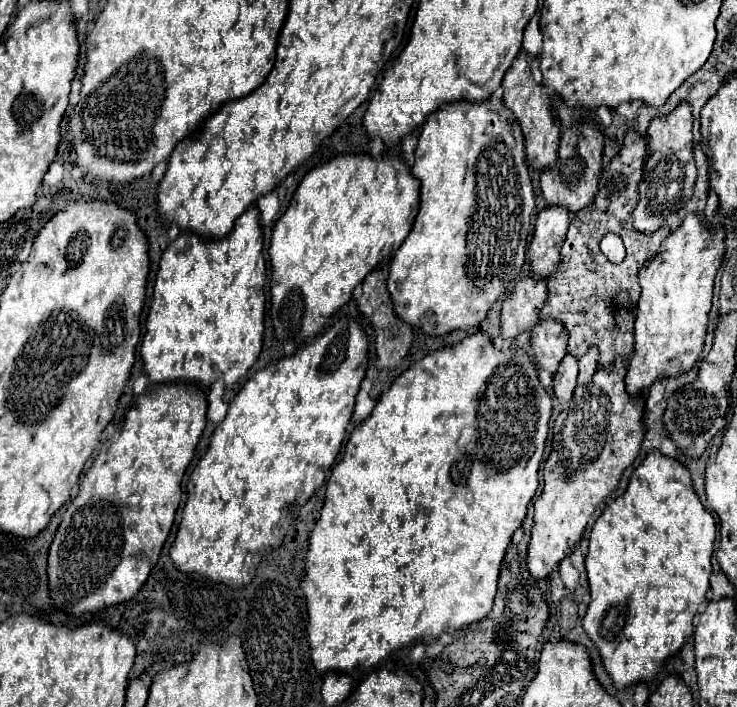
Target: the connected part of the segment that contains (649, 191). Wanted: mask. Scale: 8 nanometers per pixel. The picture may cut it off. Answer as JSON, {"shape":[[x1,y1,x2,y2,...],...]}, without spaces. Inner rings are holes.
{"shape":[[687,101,679,103,669,115,655,117,647,129,649,137,649,157,643,167,643,179,639,185,639,205,633,213,633,225,641,233,653,233,663,223,667,213,681,209,695,185,695,159,693,159,693,115]]}

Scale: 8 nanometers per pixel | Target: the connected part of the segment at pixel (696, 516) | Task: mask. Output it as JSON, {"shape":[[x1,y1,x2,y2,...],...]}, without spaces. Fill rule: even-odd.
{"shape":[[657,449,633,471,627,491,609,503,595,521,585,557,591,603,583,617,583,627,597,645,603,665,617,689,653,679,661,671,665,657,681,651,685,641,693,635,693,619,705,601,713,573,711,553,715,535,715,517,707,513,699,501,689,471,677,459]]}

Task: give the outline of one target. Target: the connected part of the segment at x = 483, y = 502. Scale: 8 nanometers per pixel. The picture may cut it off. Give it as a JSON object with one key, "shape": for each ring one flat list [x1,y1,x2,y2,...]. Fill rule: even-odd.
{"shape":[[483,331,465,337,457,345,447,345,429,353,421,361,413,363,405,373,401,373,391,383,391,387,377,401,371,415,353,429,343,459,331,469,325,491,325,505,309,539,303,593,307,597,309,607,307,637,311,645,311,659,315,669,319,669,319,673,335,669,339,673,353,675,355,669,377,665,393,649,399,649,423,637,435,639,447,629,455,631,467,627,475,621,481,621,491,611,505,549,515,529,523,523,527,515,527,505,539,487,537,473,549,437,551,411,553,411,551,395,541,385,537,365,527,355,527,351,521,347,509,347,507,351,501,351]]}

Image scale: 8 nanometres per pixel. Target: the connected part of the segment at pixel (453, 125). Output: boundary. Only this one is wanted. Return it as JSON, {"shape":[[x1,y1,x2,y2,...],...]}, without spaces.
{"shape":[[497,89,483,103,455,101,435,109,423,123,411,171,421,181,421,209,389,267,387,289,395,313,409,325,423,327,423,333,433,337,475,327,487,317,491,305,509,293,513,279,523,267,529,219,535,209,525,163,525,137,513,111,503,103,503,89]]}

